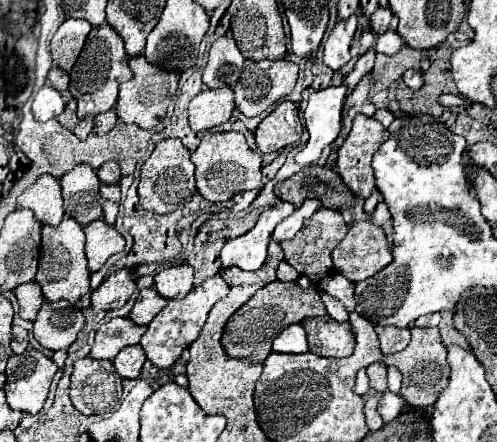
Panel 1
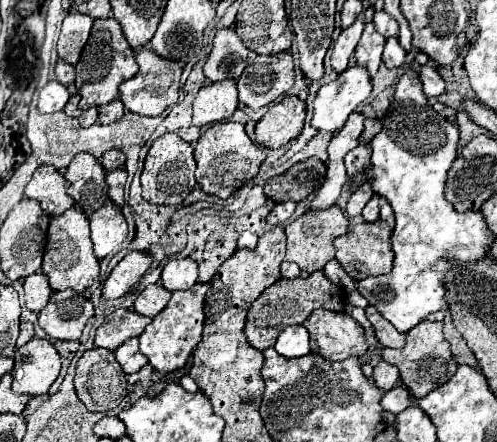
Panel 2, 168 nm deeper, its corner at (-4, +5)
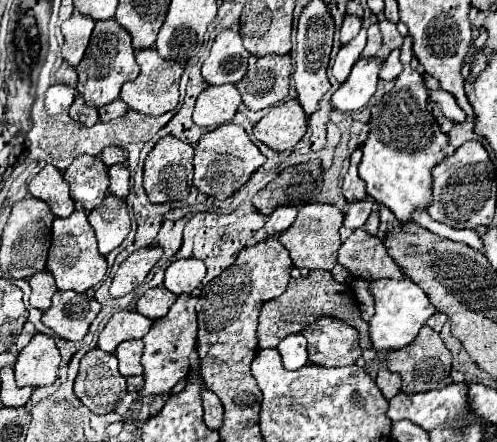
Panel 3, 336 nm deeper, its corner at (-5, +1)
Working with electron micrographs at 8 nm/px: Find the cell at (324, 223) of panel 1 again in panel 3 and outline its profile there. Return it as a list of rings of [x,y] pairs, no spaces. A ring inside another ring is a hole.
[[[307,203],[307,205],[299,207],[295,223],[279,235],[279,241],[289,251],[295,267],[331,271],[337,263],[337,251],[341,247],[341,241],[339,241],[341,225],[343,225],[343,213],[335,205]]]

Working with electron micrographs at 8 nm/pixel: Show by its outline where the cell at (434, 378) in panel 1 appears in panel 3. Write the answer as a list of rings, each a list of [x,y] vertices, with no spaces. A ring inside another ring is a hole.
[[[423,327],[417,335],[417,339],[399,349],[399,351],[389,351],[387,355],[387,369],[393,373],[399,373],[403,379],[403,393],[421,393],[421,391],[431,391],[431,389],[443,389],[451,383],[451,351],[443,345],[441,337],[437,331],[431,327]]]

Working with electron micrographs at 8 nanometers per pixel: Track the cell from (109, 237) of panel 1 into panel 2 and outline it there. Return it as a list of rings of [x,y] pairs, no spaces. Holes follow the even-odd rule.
[[[106,201],[104,207],[100,207],[90,215],[90,229],[92,229],[94,255],[98,259],[104,259],[128,237],[126,219],[118,211],[118,207],[112,205],[112,201]]]

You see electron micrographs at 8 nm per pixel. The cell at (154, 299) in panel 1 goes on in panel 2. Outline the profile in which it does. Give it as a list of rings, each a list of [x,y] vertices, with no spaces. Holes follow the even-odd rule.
[[[154,283],[154,285],[148,285],[134,301],[134,309],[136,313],[140,315],[146,315],[146,317],[156,317],[170,301],[172,293],[166,291],[160,283]]]

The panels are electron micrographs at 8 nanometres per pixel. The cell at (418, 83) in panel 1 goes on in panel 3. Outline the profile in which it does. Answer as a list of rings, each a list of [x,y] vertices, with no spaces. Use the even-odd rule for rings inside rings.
[[[439,89],[439,91],[431,91],[429,95],[431,95],[433,103],[441,109],[441,113],[443,113],[445,119],[449,119],[449,121],[453,121],[453,123],[463,123],[463,121],[467,119],[467,115],[465,115],[463,109],[457,105],[457,101],[455,101],[455,97],[453,97],[451,93]]]

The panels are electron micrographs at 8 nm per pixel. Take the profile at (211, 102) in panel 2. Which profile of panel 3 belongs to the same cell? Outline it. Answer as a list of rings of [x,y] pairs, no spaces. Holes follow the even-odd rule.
[[[235,85],[207,87],[197,97],[193,121],[199,127],[219,127],[233,119],[239,105],[241,105],[241,95]]]

